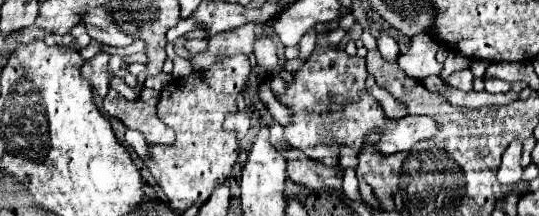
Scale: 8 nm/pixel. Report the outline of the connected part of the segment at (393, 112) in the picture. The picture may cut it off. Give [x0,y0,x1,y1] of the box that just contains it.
[366,75,406,119]

